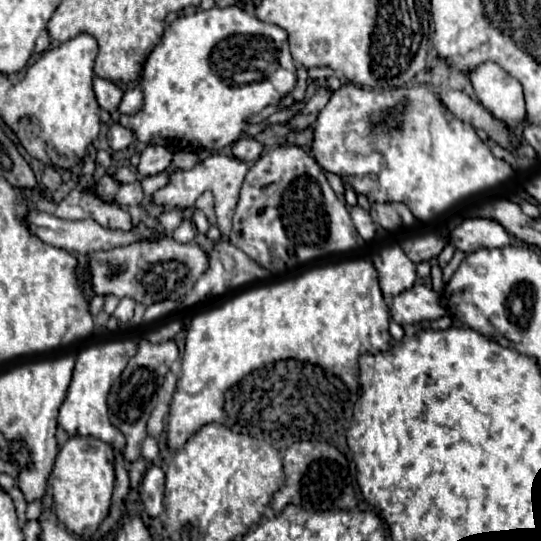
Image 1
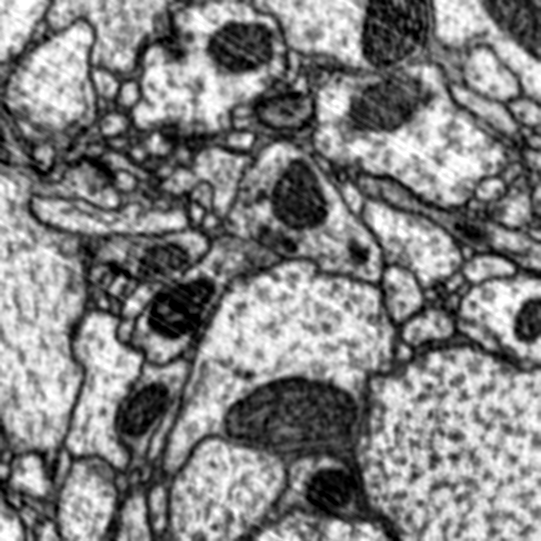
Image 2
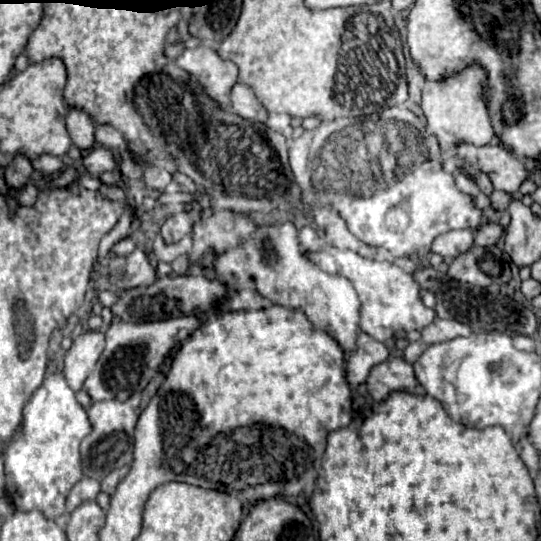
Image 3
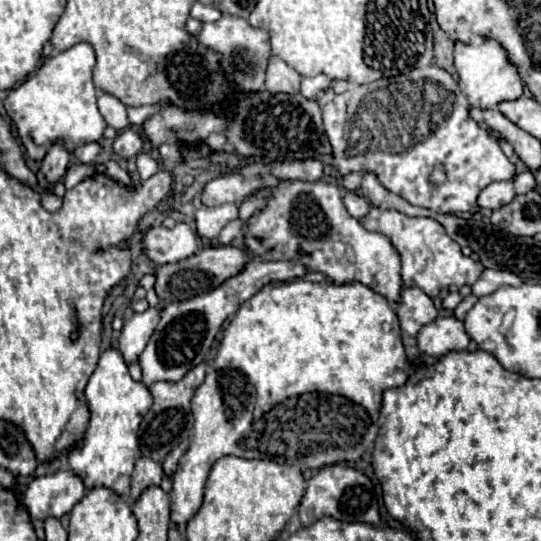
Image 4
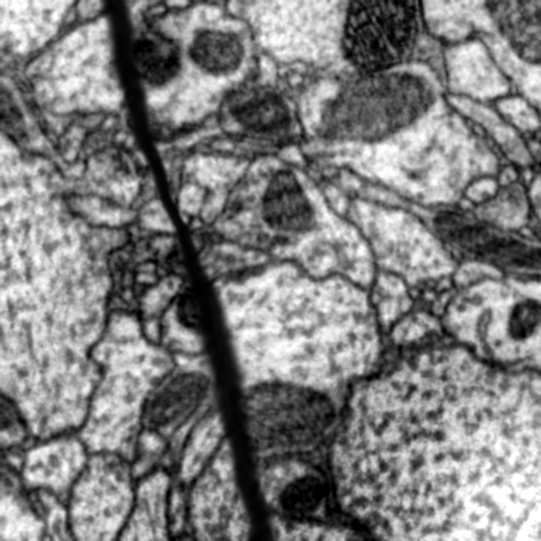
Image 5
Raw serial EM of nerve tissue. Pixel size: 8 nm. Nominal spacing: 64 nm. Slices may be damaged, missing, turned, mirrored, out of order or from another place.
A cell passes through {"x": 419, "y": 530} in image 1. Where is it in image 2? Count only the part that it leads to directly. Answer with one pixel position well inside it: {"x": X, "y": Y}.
{"x": 475, "y": 464}

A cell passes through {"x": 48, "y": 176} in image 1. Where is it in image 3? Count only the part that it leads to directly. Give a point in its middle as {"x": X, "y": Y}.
{"x": 18, "y": 173}

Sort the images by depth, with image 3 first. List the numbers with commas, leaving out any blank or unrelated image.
3, 4, 5, 2, 1

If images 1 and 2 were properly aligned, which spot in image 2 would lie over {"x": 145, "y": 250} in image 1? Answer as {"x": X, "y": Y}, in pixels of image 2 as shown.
{"x": 139, "y": 235}

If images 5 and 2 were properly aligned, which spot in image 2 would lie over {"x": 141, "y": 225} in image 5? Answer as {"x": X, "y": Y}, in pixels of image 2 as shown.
{"x": 122, "y": 230}

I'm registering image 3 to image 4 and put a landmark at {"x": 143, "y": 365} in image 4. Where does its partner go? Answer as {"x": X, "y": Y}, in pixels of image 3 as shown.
{"x": 90, "y": 387}

